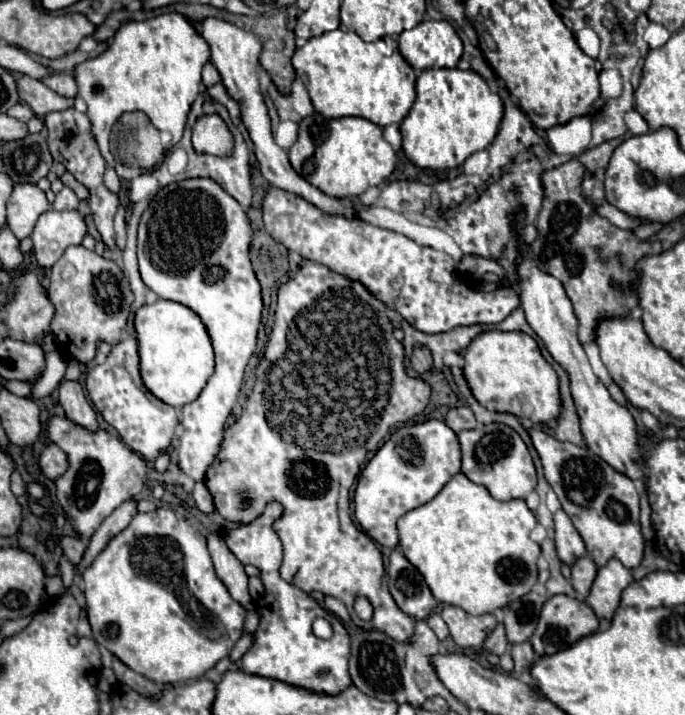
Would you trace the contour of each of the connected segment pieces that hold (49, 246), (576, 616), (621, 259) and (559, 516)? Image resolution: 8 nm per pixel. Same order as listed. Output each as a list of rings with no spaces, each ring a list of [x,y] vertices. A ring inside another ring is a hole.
[[[44,212],[32,232],[34,256],[42,268],[52,268],[52,264],[64,254],[72,244],[80,244],[86,236],[84,218],[76,212]]]
[[[558,594],[558,596],[552,596],[552,598],[548,598],[544,602],[542,612],[540,612],[538,626],[534,630],[534,636],[530,638],[530,644],[534,646],[534,652],[538,656],[554,654],[558,650],[564,650],[564,648],[572,646],[578,638],[588,636],[588,634],[594,634],[596,630],[598,630],[598,618],[596,618],[594,610],[586,602],[580,602],[576,598]]]
[[[576,158],[542,174],[544,202],[542,212],[536,220],[538,238],[530,244],[530,254],[538,268],[558,278],[568,298],[572,300],[574,312],[580,322],[578,334],[582,344],[596,340],[596,326],[600,320],[624,318],[636,308],[636,298],[632,294],[626,294],[624,308],[624,294],[614,290],[612,284],[630,284],[636,278],[636,260],[646,254],[658,254],[662,250],[658,242],[640,240],[634,232],[620,230],[614,224],[610,224],[604,216],[600,216],[596,212],[596,206],[588,202],[582,194],[584,174],[586,168]]]
[[[564,510],[554,512],[554,528],[556,528],[556,552],[564,564],[572,564],[586,554],[582,544],[582,536],[574,528],[572,520],[566,516]]]

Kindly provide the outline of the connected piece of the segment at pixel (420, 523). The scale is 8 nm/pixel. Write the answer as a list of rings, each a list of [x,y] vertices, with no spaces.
[[[456,474],[436,494],[436,498],[406,512],[398,520],[398,548],[424,576],[438,602],[458,606],[470,614],[488,614],[504,608],[512,600],[518,600],[536,584],[536,558],[540,554],[540,546],[530,540],[534,526],[536,518],[524,500],[500,502],[492,498],[484,486],[470,482],[464,474]]]

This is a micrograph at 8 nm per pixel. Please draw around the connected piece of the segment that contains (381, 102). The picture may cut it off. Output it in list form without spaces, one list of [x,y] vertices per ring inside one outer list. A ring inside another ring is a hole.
[[[350,30],[326,32],[298,48],[292,64],[298,78],[308,86],[316,112],[326,118],[362,116],[378,126],[388,126],[402,122],[416,98],[416,74],[402,58],[398,42],[390,36],[368,44]]]

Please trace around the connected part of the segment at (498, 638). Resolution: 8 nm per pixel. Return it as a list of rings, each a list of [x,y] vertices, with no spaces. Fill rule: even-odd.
[[[502,622],[494,628],[494,632],[486,638],[484,642],[484,648],[496,656],[502,656],[504,652],[508,652],[508,640],[506,640],[506,630],[502,628]]]

